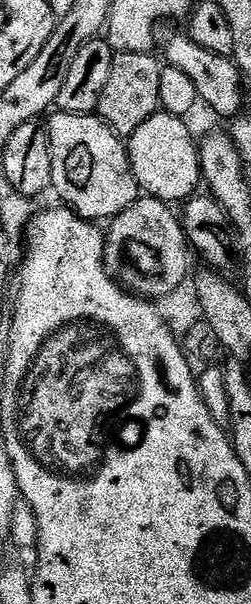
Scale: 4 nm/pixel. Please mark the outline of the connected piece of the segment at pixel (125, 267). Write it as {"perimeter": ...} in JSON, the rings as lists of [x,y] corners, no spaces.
{"perimeter":[[[140,198],[132,206],[109,221],[106,237],[106,270],[126,289],[127,292],[141,296],[151,302],[158,302],[162,296],[168,295],[172,290],[188,278],[186,272],[190,268],[191,249],[186,242],[186,231],[182,228],[181,219],[173,212],[171,205],[164,200],[153,198]]]}

